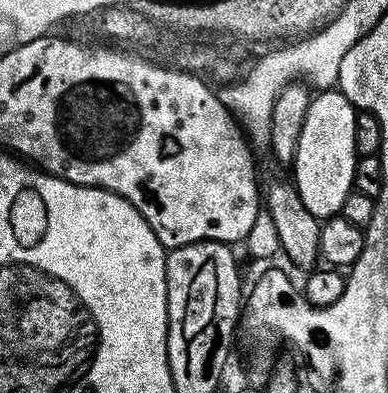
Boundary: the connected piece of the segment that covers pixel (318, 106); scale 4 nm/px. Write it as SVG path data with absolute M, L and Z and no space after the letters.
M337 89L319 90L311 98L304 117L303 131L300 133L299 145L292 162L294 176L292 182L298 188L300 201L304 209L319 221L335 218L341 212L344 201L349 197L354 186L354 167L359 156L356 149L356 108Z

